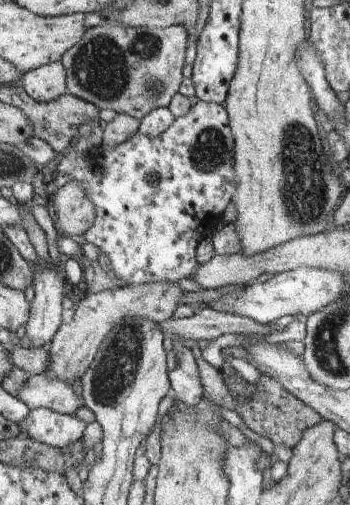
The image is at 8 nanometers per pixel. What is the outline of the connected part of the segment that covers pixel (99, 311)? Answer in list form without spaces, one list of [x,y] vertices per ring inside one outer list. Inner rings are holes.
[[[176,282],[142,283],[125,285],[114,290],[102,290],[95,294],[86,293],[78,301],[72,319],[69,323],[61,325],[50,341],[46,370],[42,374],[46,378],[55,378],[64,382],[73,383],[86,373],[86,369],[93,363],[98,347],[103,338],[114,327],[117,320],[123,318],[149,318],[155,323],[169,320],[178,306],[179,299],[184,294]]]

